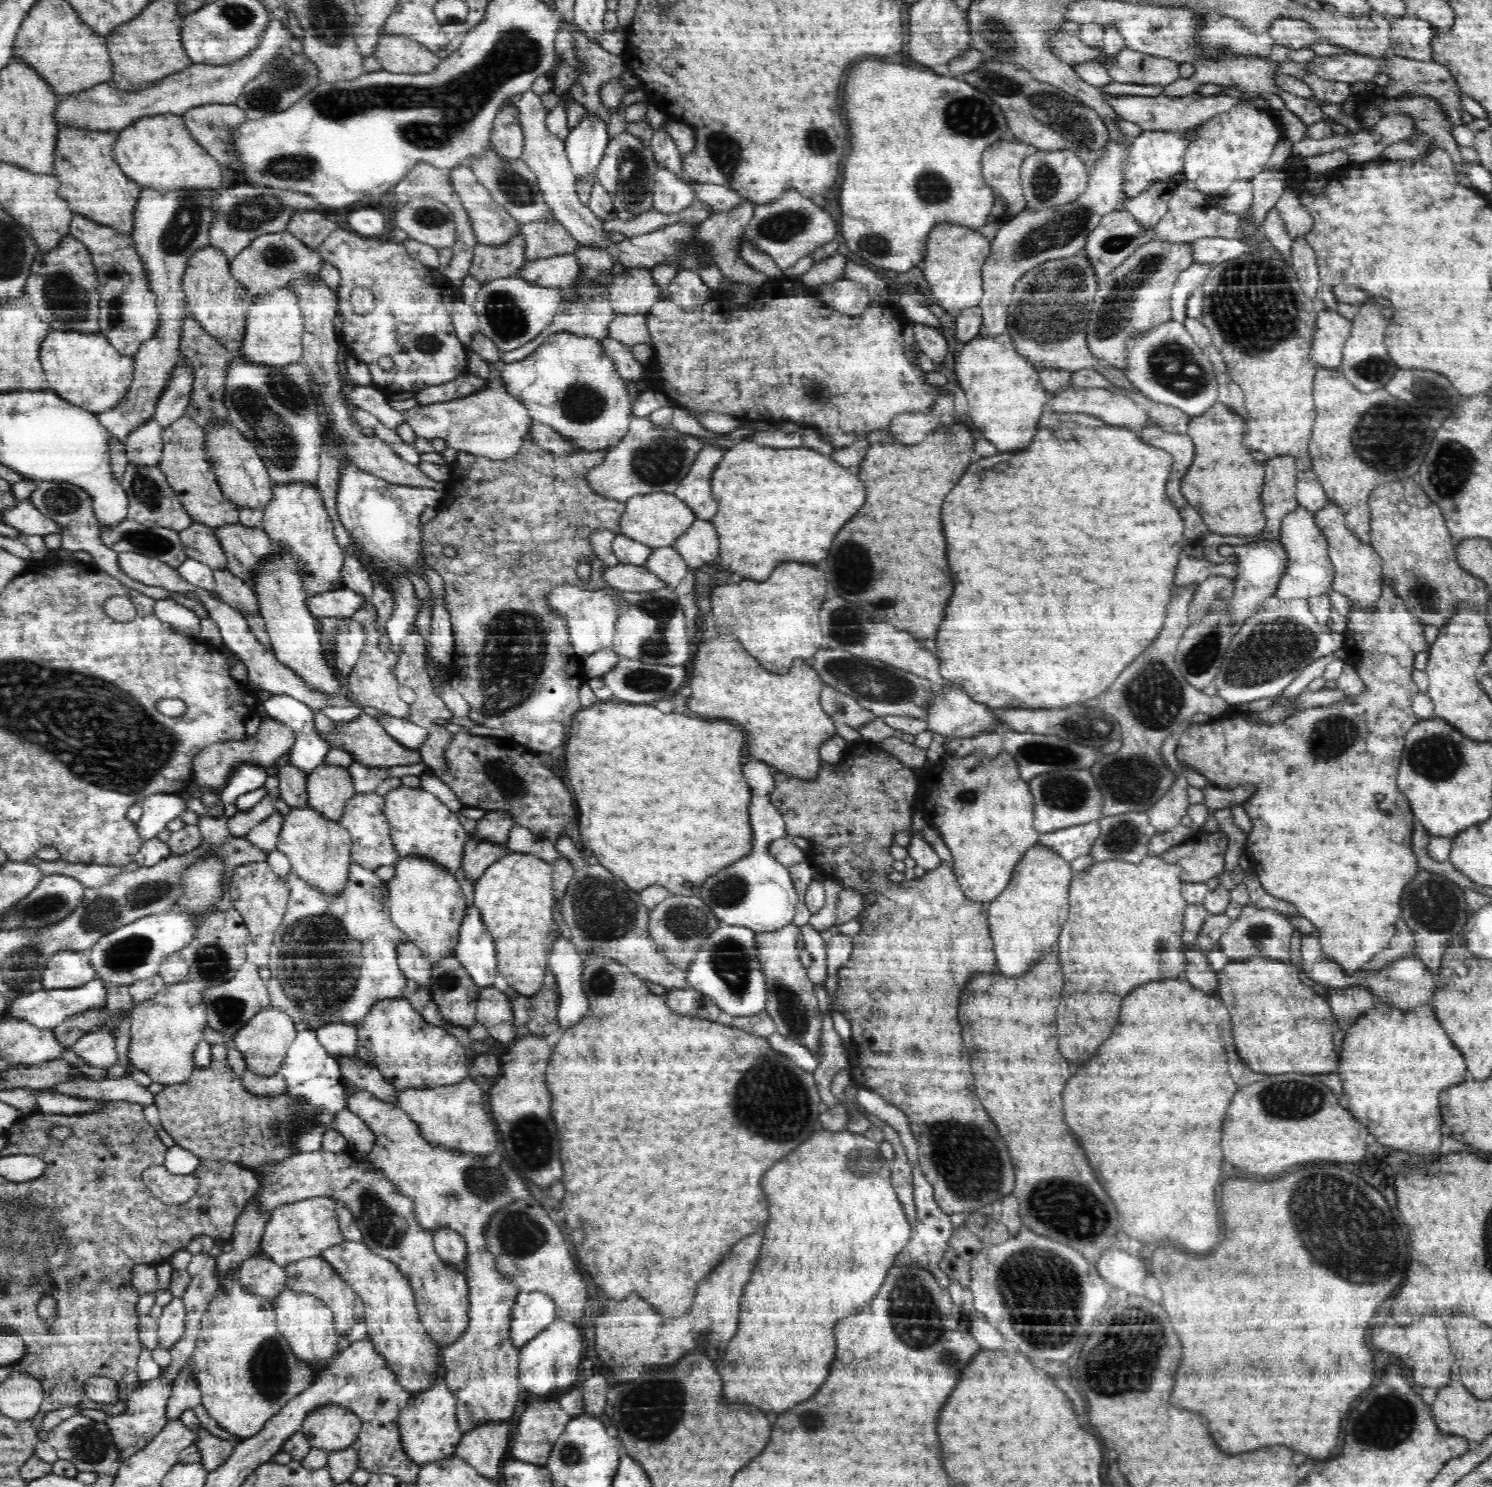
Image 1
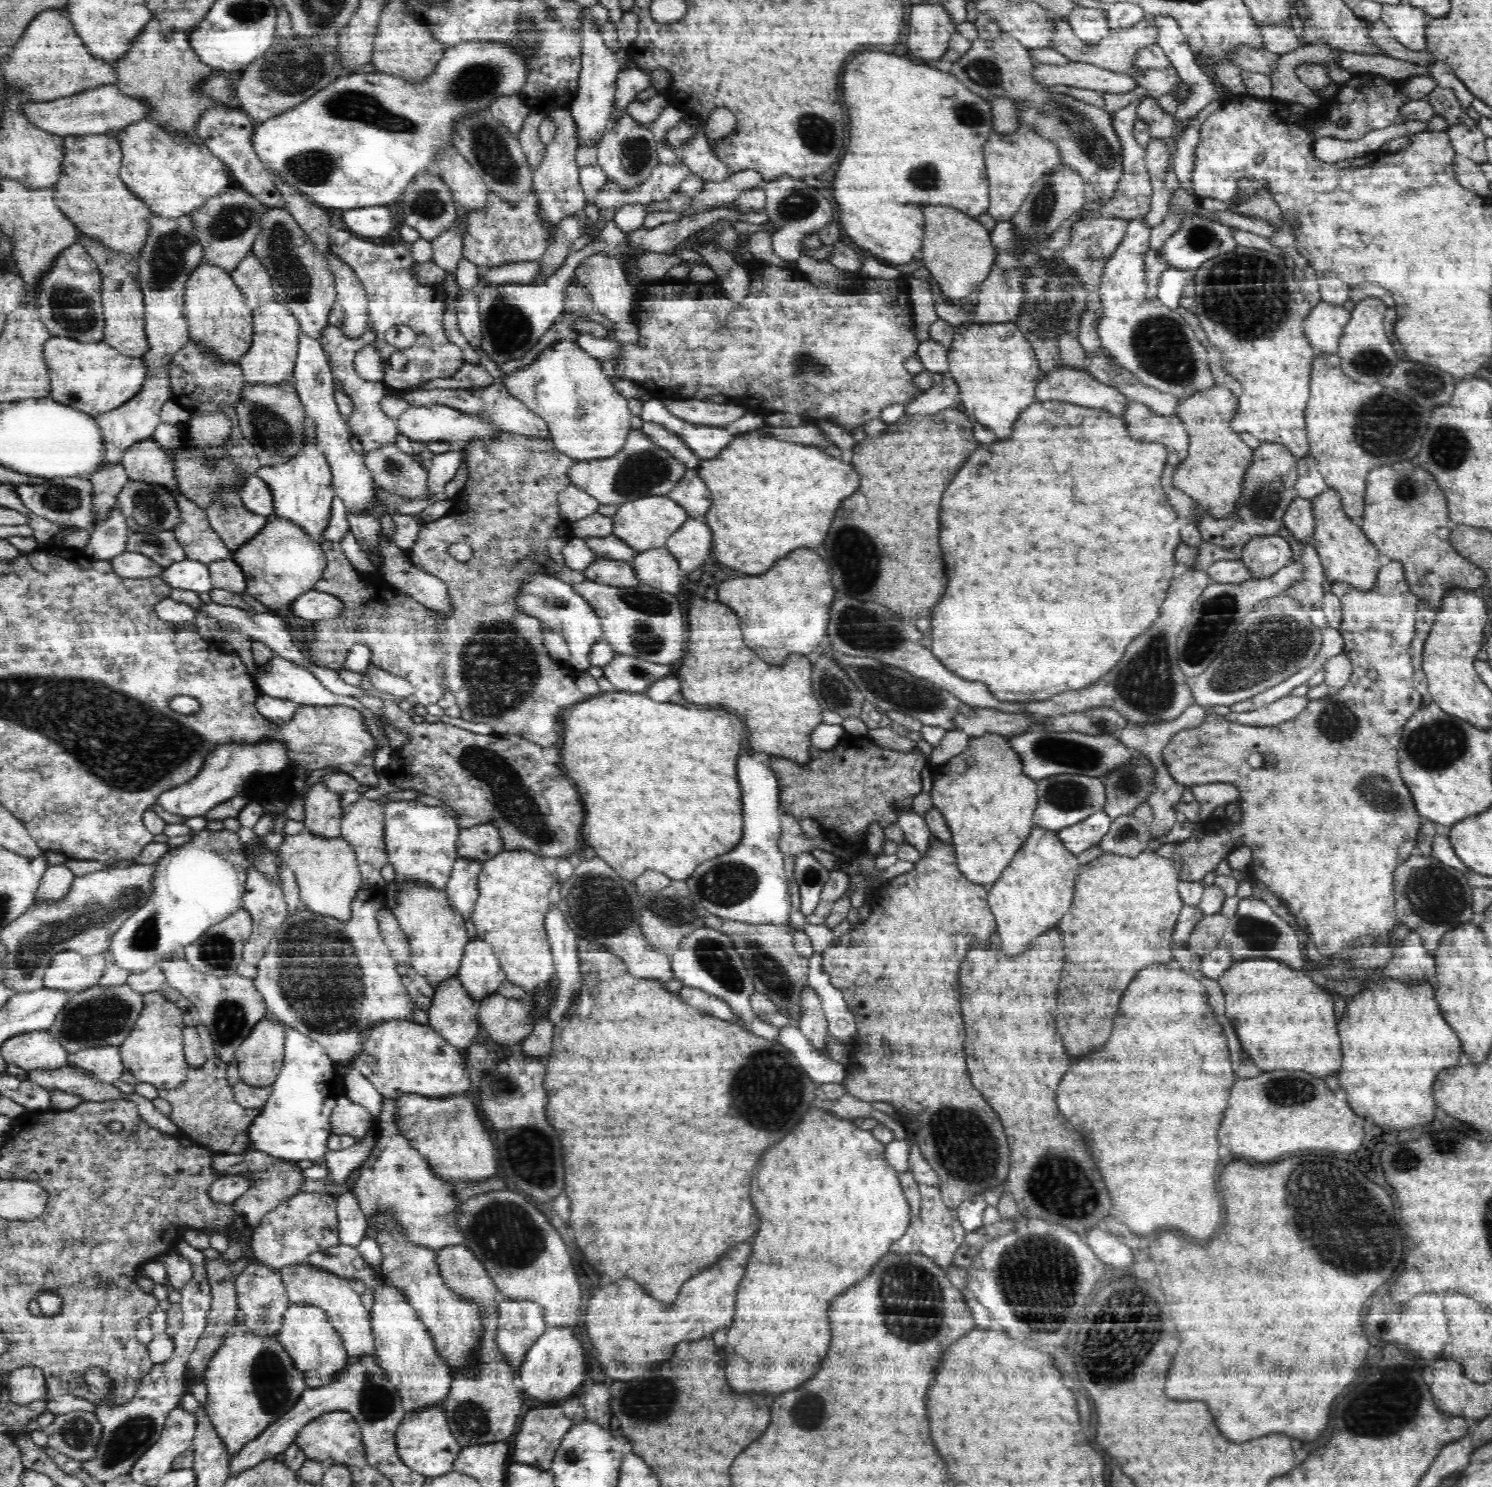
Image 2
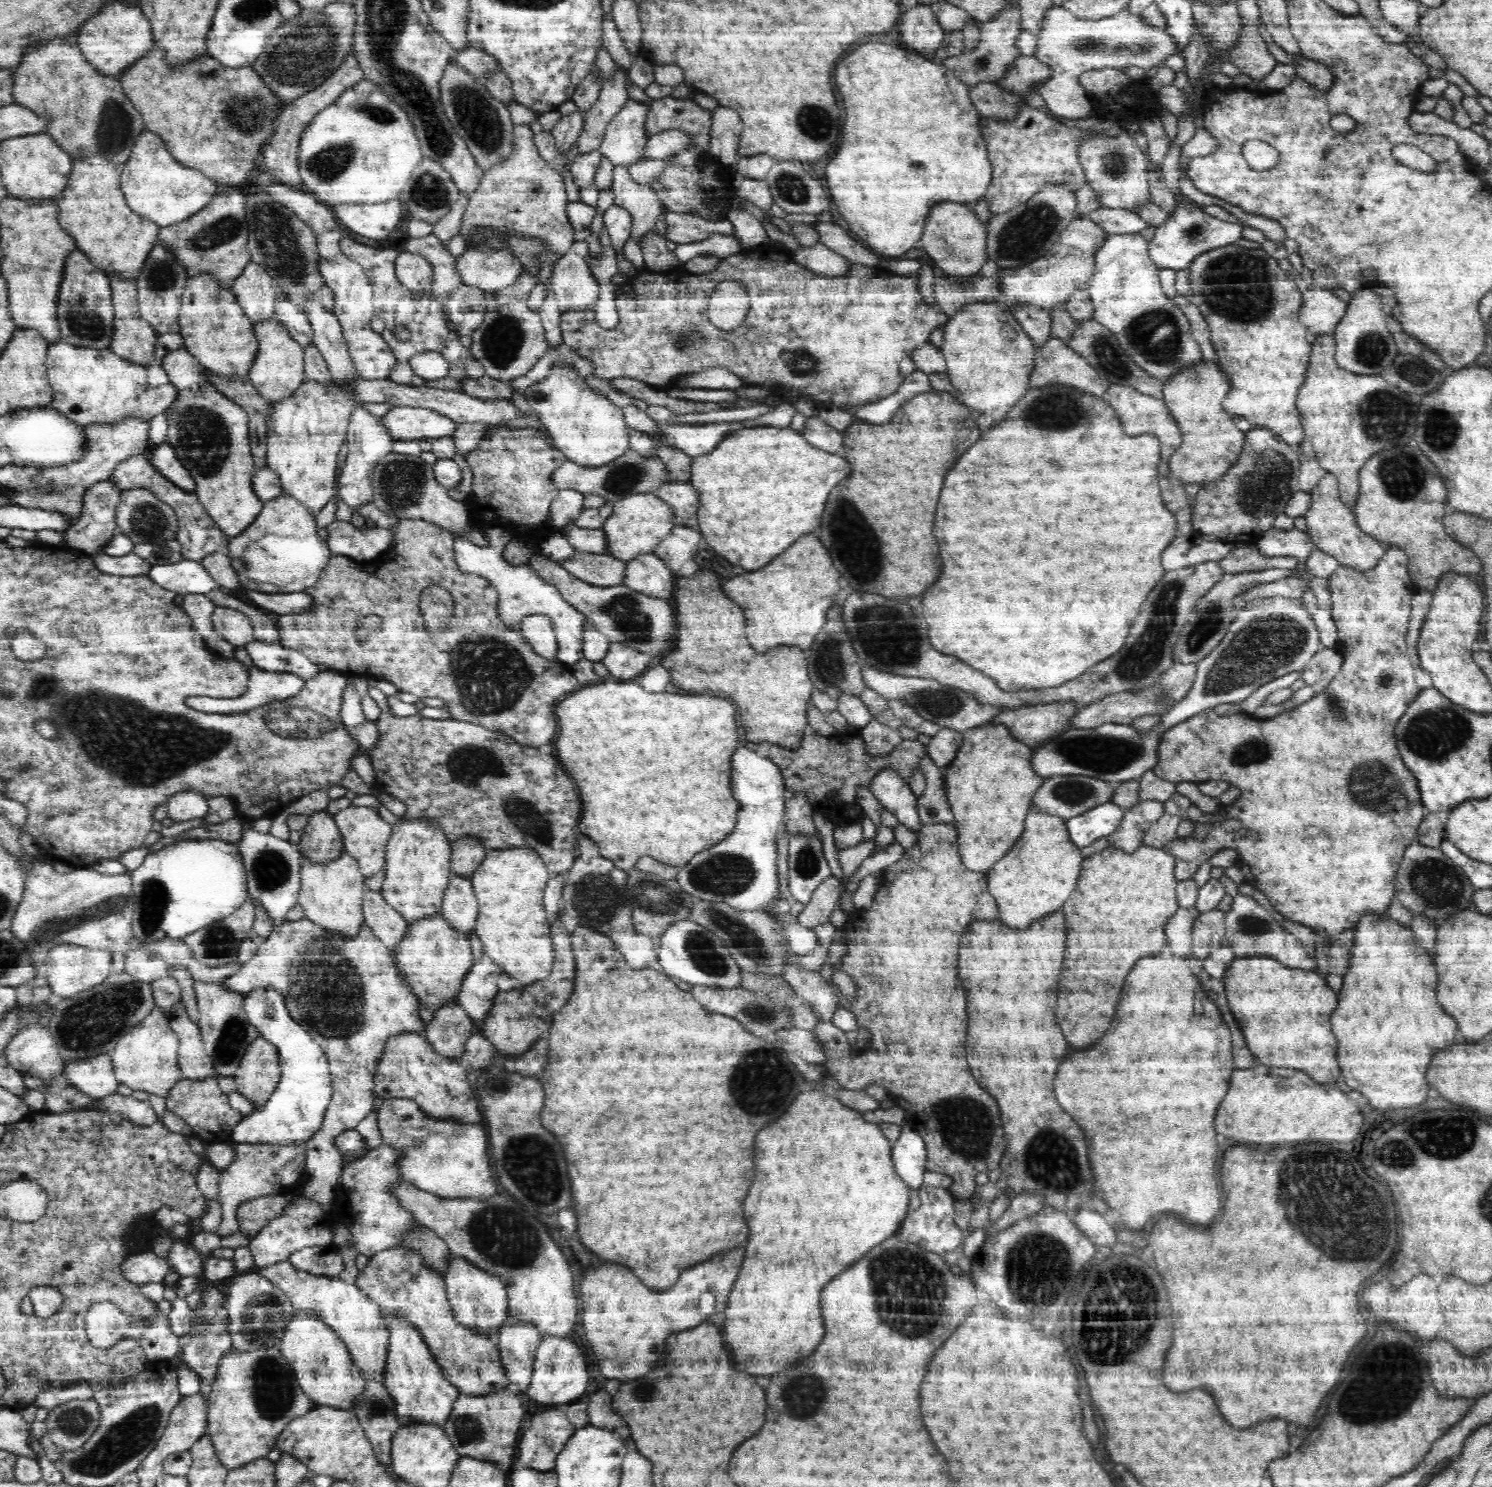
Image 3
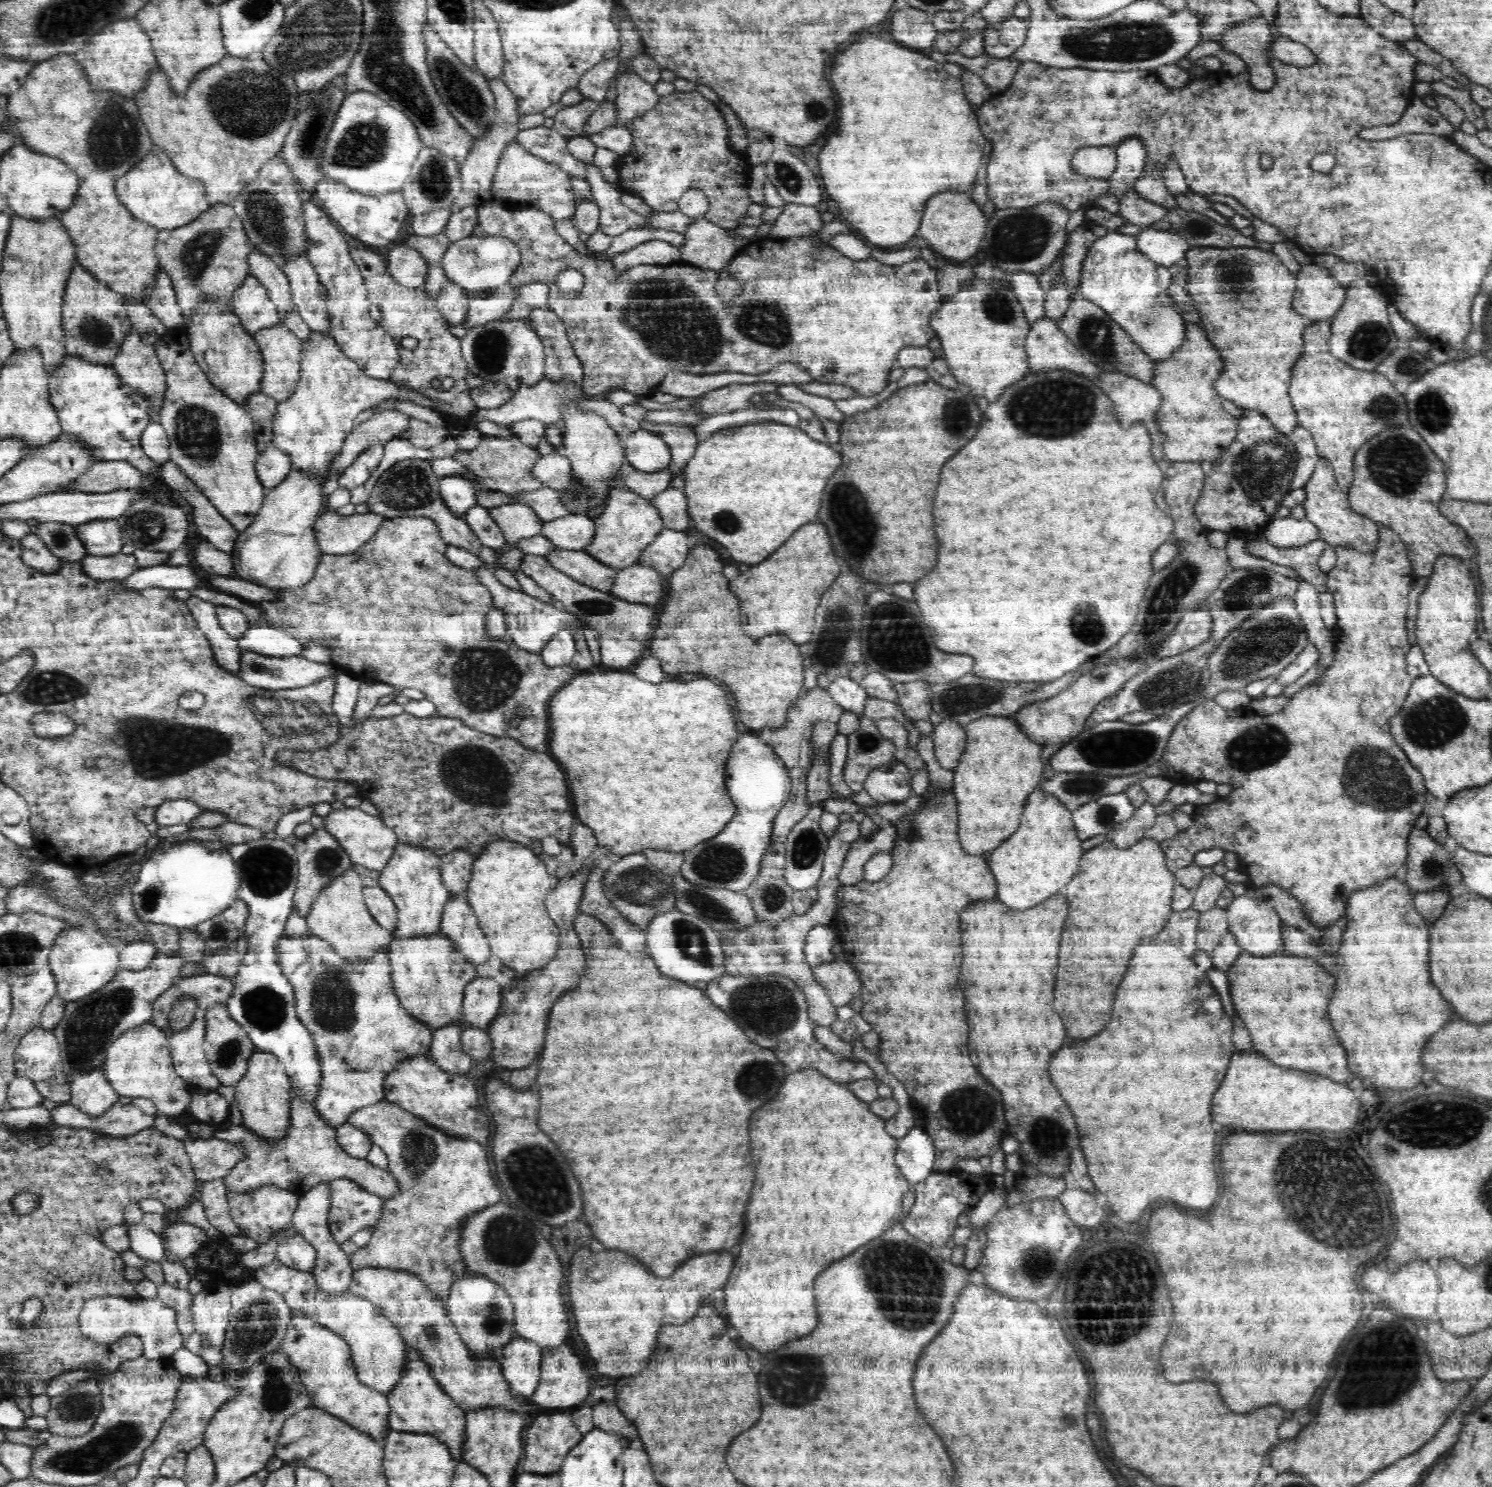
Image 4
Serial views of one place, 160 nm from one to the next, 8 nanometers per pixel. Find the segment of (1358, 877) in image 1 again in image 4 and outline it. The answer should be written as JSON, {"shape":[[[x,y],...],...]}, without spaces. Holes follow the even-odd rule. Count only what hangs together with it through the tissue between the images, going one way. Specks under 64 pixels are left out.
{"shape":[[[1384,525],[1378,528],[1377,543],[1371,551],[1360,551],[1358,548],[1353,548],[1352,545],[1335,545],[1334,550],[1337,555],[1337,564],[1334,569],[1327,573],[1327,592],[1332,594],[1337,616],[1336,627],[1332,630],[1334,641],[1334,660],[1327,666],[1326,669],[1323,670],[1318,680],[1311,681],[1310,684],[1300,688],[1299,692],[1290,698],[1289,703],[1285,706],[1283,711],[1279,711],[1271,715],[1260,716],[1252,711],[1249,711],[1248,714],[1243,714],[1240,716],[1228,716],[1226,715],[1226,710],[1220,707],[1215,701],[1198,701],[1194,706],[1194,709],[1188,711],[1187,714],[1182,717],[1182,720],[1178,721],[1176,728],[1174,728],[1171,732],[1162,758],[1156,764],[1150,765],[1144,771],[1148,777],[1159,776],[1172,780],[1172,772],[1175,772],[1175,774],[1179,775],[1180,779],[1184,779],[1184,777],[1180,776],[1180,773],[1176,773],[1176,770],[1186,770],[1186,772],[1190,774],[1190,772],[1196,772],[1196,764],[1198,764],[1198,770],[1202,770],[1202,776],[1206,778],[1206,781],[1213,780],[1218,784],[1228,784],[1228,782],[1238,782],[1238,784],[1240,784],[1240,788],[1234,792],[1234,798],[1238,800],[1236,810],[1226,810],[1226,808],[1224,808],[1224,804],[1222,804],[1220,808],[1212,808],[1212,806],[1214,806],[1214,803],[1212,802],[1208,808],[1202,808],[1202,814],[1198,816],[1198,824],[1192,824],[1190,828],[1186,828],[1184,831],[1179,831],[1176,836],[1170,839],[1164,839],[1159,843],[1161,849],[1163,850],[1167,867],[1172,874],[1176,874],[1176,870],[1180,870],[1180,868],[1184,868],[1184,866],[1190,866],[1190,864],[1193,863],[1193,857],[1196,852],[1200,852],[1200,850],[1208,850],[1210,848],[1223,848],[1225,851],[1230,851],[1237,854],[1239,860],[1239,870],[1243,870],[1249,876],[1248,884],[1253,885],[1255,889],[1266,884],[1275,884],[1276,886],[1287,890],[1289,894],[1298,899],[1299,904],[1301,904],[1301,908],[1305,909],[1308,919],[1316,925],[1321,925],[1322,928],[1327,925],[1334,924],[1337,920],[1340,920],[1340,918],[1344,916],[1344,913],[1346,912],[1346,894],[1350,892],[1350,888],[1362,888],[1362,884],[1370,884],[1370,880],[1378,880],[1378,876],[1386,876],[1386,872],[1398,872],[1400,871],[1400,868],[1404,868],[1405,860],[1407,859],[1409,834],[1413,831],[1415,822],[1418,820],[1420,814],[1424,813],[1423,808],[1427,800],[1426,794],[1428,794],[1425,787],[1425,780],[1423,779],[1421,772],[1418,772],[1418,769],[1414,768],[1414,765],[1408,760],[1408,758],[1406,758],[1406,754],[1398,748],[1398,744],[1396,744],[1396,742],[1394,742],[1394,738],[1390,736],[1390,726],[1388,726],[1388,718],[1392,718],[1394,714],[1398,714],[1399,709],[1402,708],[1403,702],[1406,701],[1406,698],[1410,693],[1410,687],[1414,680],[1414,678],[1408,674],[1407,662],[1404,660],[1404,656],[1406,656],[1406,654],[1408,654],[1408,650],[1410,650],[1410,641],[1406,634],[1406,612],[1408,610],[1408,598],[1410,592],[1412,591],[1413,582],[1416,580],[1416,577],[1413,575],[1413,565],[1410,563],[1410,558],[1408,556],[1405,544],[1402,542],[1401,536],[1398,536],[1397,532],[1394,532],[1392,528]],[[1320,736],[1334,736],[1334,740],[1330,740],[1330,742],[1328,742],[1328,740],[1324,740],[1326,744],[1324,744],[1324,750],[1322,750],[1322,752],[1320,752]]]}

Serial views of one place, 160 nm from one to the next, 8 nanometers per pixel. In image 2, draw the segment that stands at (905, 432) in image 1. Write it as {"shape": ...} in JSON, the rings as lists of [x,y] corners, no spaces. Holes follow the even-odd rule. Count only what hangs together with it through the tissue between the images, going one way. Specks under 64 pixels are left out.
{"shape":[[[931,372],[932,386],[905,408],[905,416],[936,413],[959,404],[959,388],[950,374]]]}

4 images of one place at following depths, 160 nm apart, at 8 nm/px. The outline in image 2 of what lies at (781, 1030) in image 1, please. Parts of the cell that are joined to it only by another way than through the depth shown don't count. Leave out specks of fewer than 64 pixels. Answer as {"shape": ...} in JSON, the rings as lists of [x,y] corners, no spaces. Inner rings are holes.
{"shape":[[[801,909],[790,912],[790,920],[786,925],[775,924],[748,924],[740,920],[726,920],[712,912],[706,912],[702,918],[704,926],[716,929],[730,938],[734,943],[734,950],[742,957],[746,970],[754,981],[754,987],[758,992],[764,992],[782,1011],[790,1013],[796,1021],[796,1026],[802,1018],[800,1011],[800,992],[807,986],[807,972],[809,960],[796,958],[799,956],[794,947],[794,933],[803,929],[808,923]]]}

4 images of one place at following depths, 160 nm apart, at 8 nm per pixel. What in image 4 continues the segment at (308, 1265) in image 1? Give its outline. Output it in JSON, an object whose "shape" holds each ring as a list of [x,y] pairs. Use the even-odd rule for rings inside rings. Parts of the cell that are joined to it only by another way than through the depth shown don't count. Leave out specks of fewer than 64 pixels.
{"shape":[[[278,1259],[257,1268],[252,1273],[253,1278],[262,1284],[262,1286],[278,1292],[279,1295],[282,1295],[282,1298],[286,1299],[286,1302],[292,1309],[293,1315],[308,1315],[313,1322],[332,1329],[333,1332],[340,1335],[350,1345],[351,1357],[354,1366],[357,1368],[357,1377],[362,1381],[362,1384],[372,1387],[380,1393],[388,1394],[404,1378],[406,1356],[408,1356],[405,1339],[401,1336],[398,1328],[390,1320],[387,1320],[386,1316],[381,1313],[381,1310],[375,1304],[360,1296],[356,1296],[350,1290],[340,1294],[326,1295],[324,1291],[318,1289],[316,1277],[311,1272],[302,1272],[298,1269],[290,1268],[282,1264]]]}

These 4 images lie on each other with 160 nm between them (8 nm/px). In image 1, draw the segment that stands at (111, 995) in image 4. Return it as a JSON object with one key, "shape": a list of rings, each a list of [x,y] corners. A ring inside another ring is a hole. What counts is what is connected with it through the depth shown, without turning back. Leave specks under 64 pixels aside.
{"shape":[[[102,1005],[99,1008],[88,1008],[86,1012],[75,1013],[74,1016],[67,1017],[62,1024],[55,1026],[53,1031],[58,1043],[64,1049],[69,1049],[81,1039],[82,1035],[94,1032],[98,1028],[103,1028],[114,1036],[114,1032],[118,1032],[122,1024],[122,1018],[126,1016],[128,1016],[126,1009],[119,1009],[117,1015],[112,1015],[106,1005]]]}

